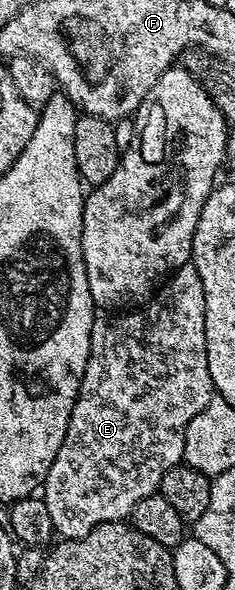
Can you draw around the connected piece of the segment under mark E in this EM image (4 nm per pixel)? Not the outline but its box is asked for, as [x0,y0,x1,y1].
[41,262,213,540]

